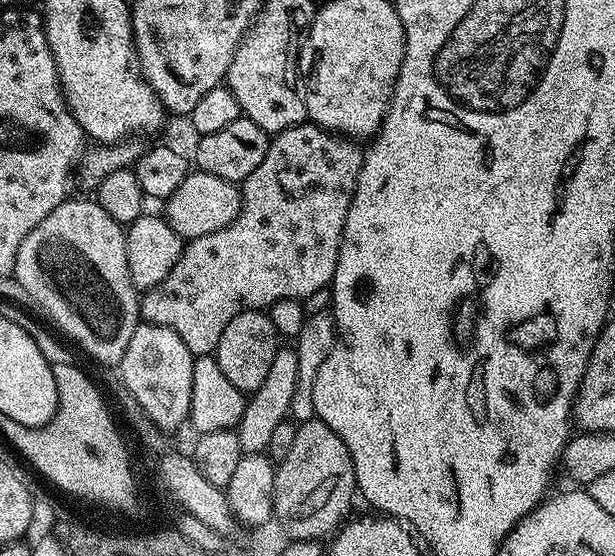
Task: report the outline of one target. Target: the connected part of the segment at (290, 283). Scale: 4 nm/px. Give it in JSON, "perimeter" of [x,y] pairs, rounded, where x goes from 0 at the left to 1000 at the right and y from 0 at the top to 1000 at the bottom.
{"perimeter":[[[506,218],[447,237],[426,297],[397,322],[387,390],[367,412],[354,412],[354,419],[335,419],[335,426],[301,435],[283,484],[270,491],[263,507],[228,531],[233,579],[281,594],[314,640],[345,638],[367,585],[395,559],[437,556],[460,538],[493,541],[504,527],[535,514],[550,469],[563,383],[590,293],[592,272],[584,255],[543,243]]]}

